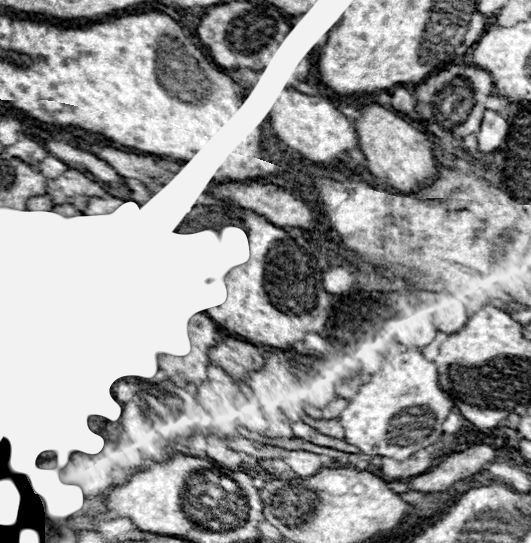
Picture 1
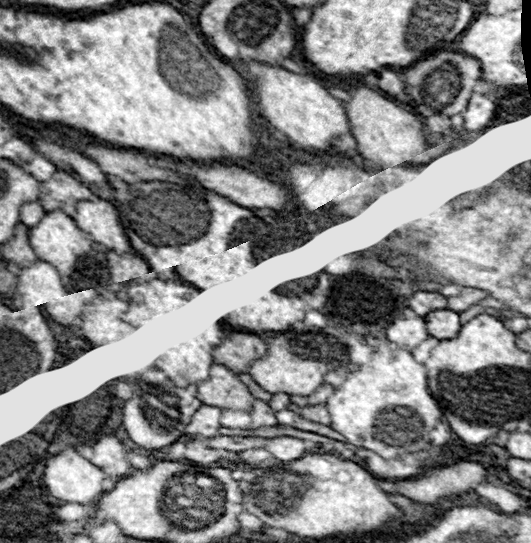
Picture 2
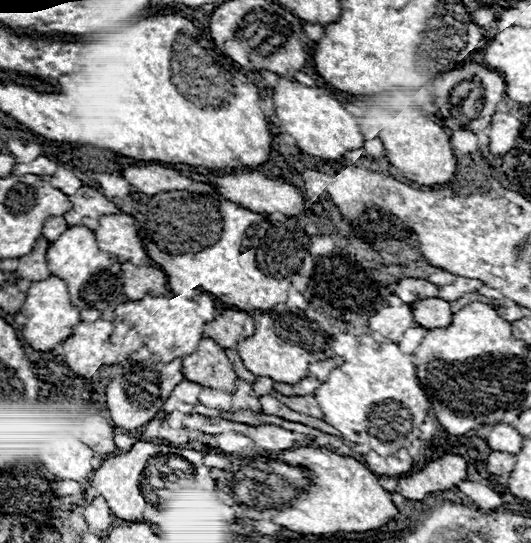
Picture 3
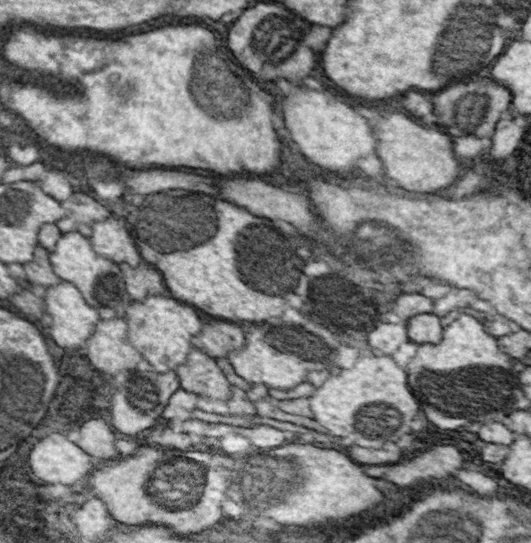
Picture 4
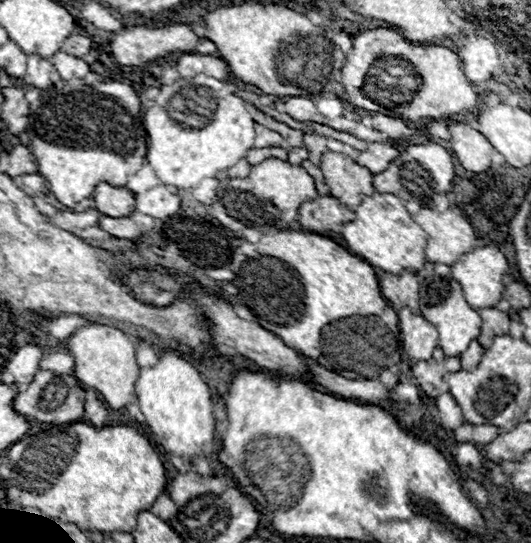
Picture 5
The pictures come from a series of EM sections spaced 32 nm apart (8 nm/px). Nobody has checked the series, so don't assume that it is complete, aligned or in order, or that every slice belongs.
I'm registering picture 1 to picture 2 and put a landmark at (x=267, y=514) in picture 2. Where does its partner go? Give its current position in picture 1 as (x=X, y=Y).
(x=287, y=528)

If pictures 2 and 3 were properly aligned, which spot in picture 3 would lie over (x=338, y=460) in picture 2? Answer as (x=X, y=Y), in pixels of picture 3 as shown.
(x=336, y=455)

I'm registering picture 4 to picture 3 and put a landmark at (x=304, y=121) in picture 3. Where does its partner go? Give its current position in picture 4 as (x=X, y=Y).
(x=310, y=127)

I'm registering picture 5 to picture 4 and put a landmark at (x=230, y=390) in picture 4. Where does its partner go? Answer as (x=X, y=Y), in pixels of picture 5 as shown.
(x=321, y=163)

